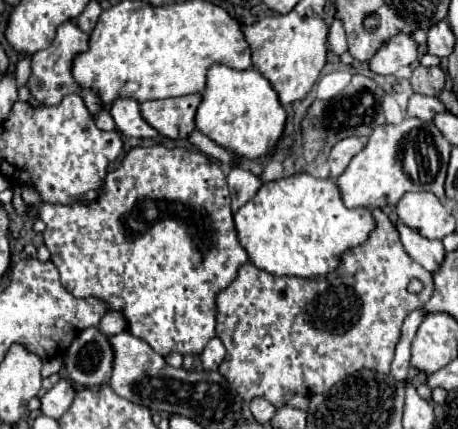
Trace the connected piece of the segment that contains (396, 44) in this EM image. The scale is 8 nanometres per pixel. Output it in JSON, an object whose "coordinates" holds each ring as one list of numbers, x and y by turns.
{"coordinates":[[397,34,383,44,383,50,371,58,369,68,377,74,395,74,399,66,411,66,417,60,417,44,411,34]]}

